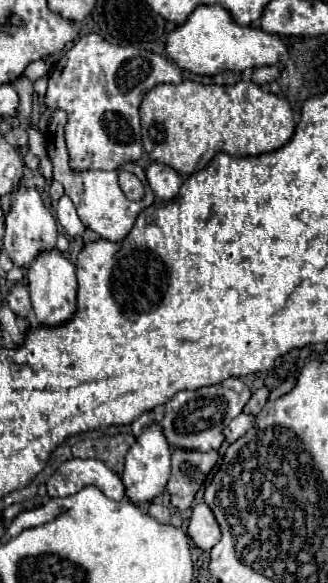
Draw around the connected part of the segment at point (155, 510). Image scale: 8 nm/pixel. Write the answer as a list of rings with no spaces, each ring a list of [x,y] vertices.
[[[153,501],[153,503],[149,505],[147,513],[149,513],[151,517],[155,517],[159,523],[169,523],[169,521],[171,521],[171,511],[169,511],[163,503],[159,503],[159,501]]]

